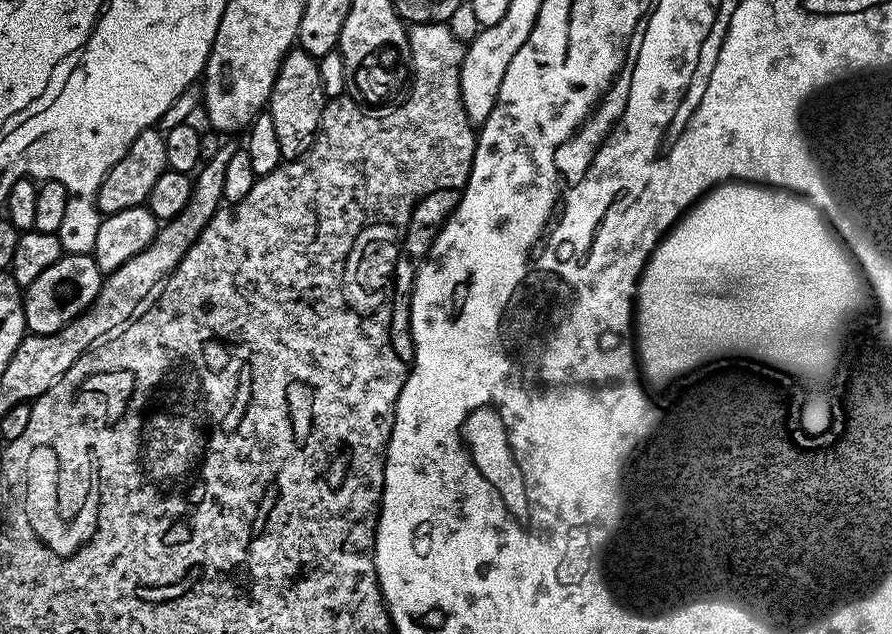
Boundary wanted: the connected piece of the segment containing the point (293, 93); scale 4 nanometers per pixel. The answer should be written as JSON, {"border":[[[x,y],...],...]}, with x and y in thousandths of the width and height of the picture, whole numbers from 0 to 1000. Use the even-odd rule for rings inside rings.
{"border":[[[335,73],[328,74],[314,99],[298,166],[298,180],[307,192],[307,207],[312,211],[312,237],[320,254],[335,252],[349,233],[364,162],[355,90],[349,88]]]}

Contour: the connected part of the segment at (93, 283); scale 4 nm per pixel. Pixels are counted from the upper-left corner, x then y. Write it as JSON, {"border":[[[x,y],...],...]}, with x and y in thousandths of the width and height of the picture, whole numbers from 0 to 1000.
{"border":[[[87,396],[68,402],[67,410],[47,426],[47,432],[43,432],[26,462],[28,519],[38,530],[55,530],[70,521],[70,514],[87,502],[102,483],[113,446],[114,431],[104,404]]]}

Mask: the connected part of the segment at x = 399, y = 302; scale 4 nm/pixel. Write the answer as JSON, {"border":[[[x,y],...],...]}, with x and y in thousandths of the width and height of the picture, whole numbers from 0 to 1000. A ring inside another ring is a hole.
{"border":[[[512,298],[487,300],[487,306],[478,306],[462,330],[462,342],[457,352],[457,361],[451,369],[451,391],[456,401],[450,402],[447,413],[442,420],[442,462],[444,468],[437,473],[439,483],[439,506],[437,508],[437,539],[439,555],[446,558],[451,571],[461,571],[464,565],[464,539],[462,538],[462,509],[460,508],[460,489],[462,487],[462,446],[466,442],[467,412],[457,405],[457,397],[465,407],[474,407],[480,402],[482,388],[487,382],[489,366],[502,347],[502,341],[513,325],[516,303]]]}

